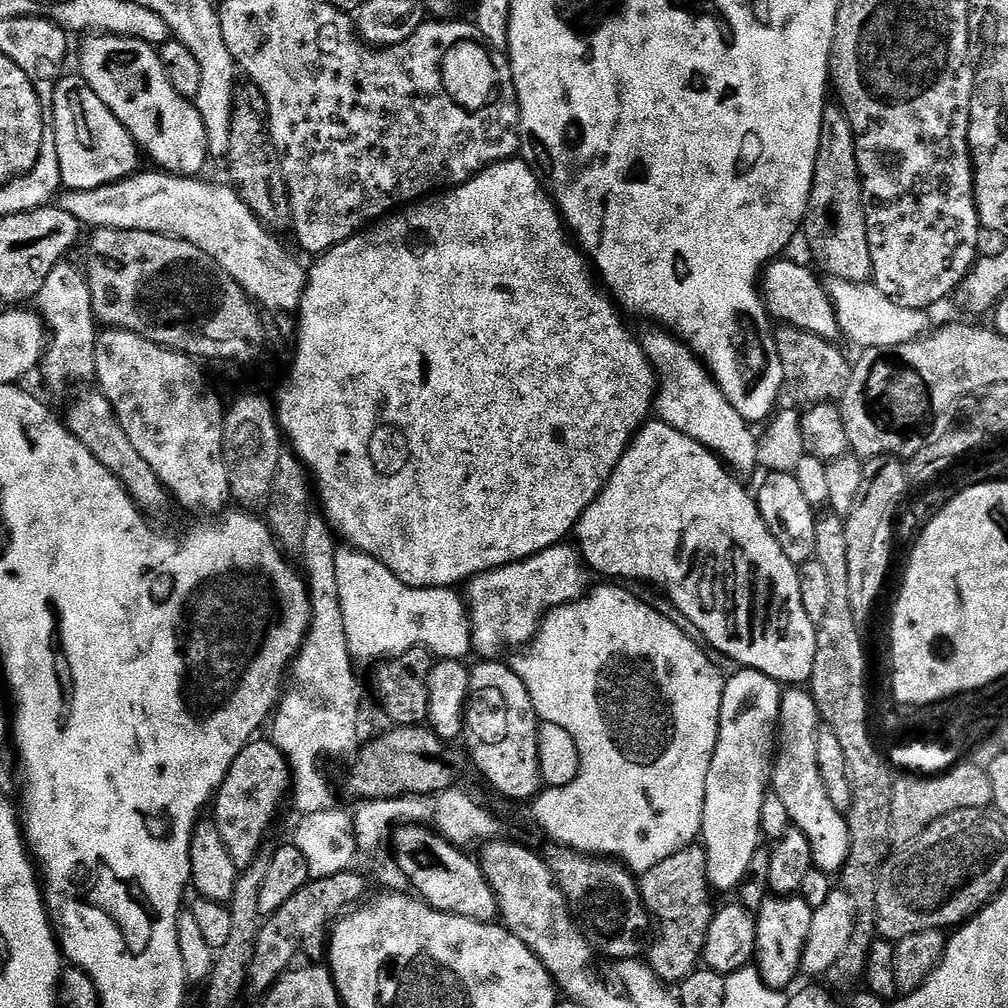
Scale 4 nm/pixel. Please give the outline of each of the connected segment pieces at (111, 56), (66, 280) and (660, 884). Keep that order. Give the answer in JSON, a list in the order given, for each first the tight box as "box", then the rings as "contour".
[{"box":[79,34,210,177],"contour":[[[88,34],[80,44],[79,75],[102,98],[102,102],[122,122],[122,126],[132,136],[137,148],[145,157],[153,160],[157,169],[165,173],[181,177],[195,177],[204,168],[204,163],[210,160],[207,144],[206,126],[199,116],[195,103],[185,100],[174,86],[170,86],[170,78],[166,78],[166,70],[162,70],[159,51],[146,41],[132,39],[128,36],[111,34]]]},{"box":[38,262,98,380],"contour":[[[61,262],[46,278],[38,297],[38,315],[44,321],[47,340],[39,371],[48,380],[88,380],[96,375],[95,342],[98,321],[92,314],[88,277],[69,262]]]},{"box":[638,846,714,985],"contour":[[[700,846],[678,850],[670,854],[670,858],[658,862],[658,866],[649,872],[643,873],[638,883],[644,907],[654,921],[654,932],[660,935],[651,937],[652,945],[650,940],[646,948],[646,962],[665,984],[679,985],[701,963],[706,934],[714,915],[713,893],[708,882],[708,853]]]}]

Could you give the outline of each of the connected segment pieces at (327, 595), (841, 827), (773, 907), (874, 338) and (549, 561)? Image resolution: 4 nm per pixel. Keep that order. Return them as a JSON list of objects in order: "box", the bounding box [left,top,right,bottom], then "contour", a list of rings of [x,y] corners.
[{"box":[270,512,362,815],"contour":[[[320,512],[309,513],[300,552],[304,554],[302,568],[311,594],[311,625],[290,668],[289,685],[298,688],[287,689],[286,697],[277,705],[270,722],[270,739],[287,758],[292,771],[292,799],[303,815],[325,810],[334,802],[331,790],[316,771],[320,756],[350,756],[360,746],[362,688],[352,672],[354,658],[349,650],[345,618],[338,598],[338,543],[334,538],[334,530],[326,516]]]},{"box":[771,686,852,874],"contour":[[[792,686],[781,695],[780,718],[778,721],[778,747],[774,752],[771,787],[778,797],[786,804],[791,823],[804,832],[810,842],[812,862],[817,869],[829,874],[839,873],[843,869],[846,858],[850,854],[852,839],[845,813],[830,802],[830,794],[824,785],[824,779],[818,766],[818,742],[822,731],[820,705],[812,697],[811,691],[800,686]]]},{"box":[754,894,814,990],"contour":[[[772,894],[769,895],[768,899],[764,901],[763,904],[760,905],[758,911],[755,913],[756,918],[756,946],[754,953],[754,964],[758,969],[759,974],[763,977],[764,981],[770,985],[771,988],[777,990],[787,989],[787,984],[791,982],[792,979],[795,978],[796,975],[801,975],[802,965],[804,963],[804,946],[808,941],[808,935],[810,934],[810,922],[812,921],[812,914],[814,909],[804,901],[803,897],[800,894],[791,894],[791,895],[777,895]]]},{"box":[826,278,929,349],"contour":[[[832,278],[827,281],[826,287],[828,295],[832,297],[832,304],[836,307],[841,333],[845,337],[849,336],[854,343],[861,344],[861,349],[910,343],[929,331],[927,311],[898,306],[898,302],[886,298],[886,294],[882,294],[882,290],[878,290],[875,283],[855,284],[849,280]]]},{"box":[466,545,585,659],"contour":[[[566,545],[548,547],[530,559],[483,572],[469,581],[466,603],[472,622],[473,651],[479,657],[493,659],[506,648],[530,644],[549,612],[585,595],[585,563],[577,547]]]}]

